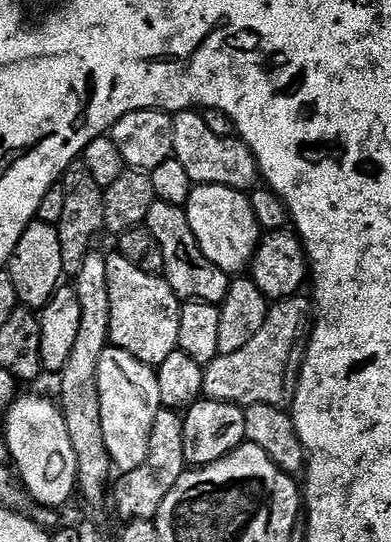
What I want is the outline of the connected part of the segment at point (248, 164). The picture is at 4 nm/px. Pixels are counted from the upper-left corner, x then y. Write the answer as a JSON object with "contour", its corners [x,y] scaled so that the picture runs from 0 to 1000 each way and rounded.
{"contour":[[[473,203],[448,208],[440,238],[445,292],[465,299],[465,306],[476,306],[476,317],[486,321],[494,341],[573,339],[583,347],[634,351],[668,330],[655,286],[634,266],[601,249],[542,240],[529,220],[509,205]]]}

